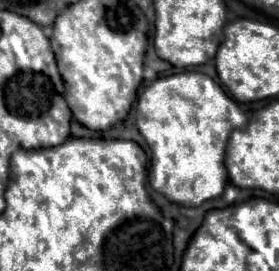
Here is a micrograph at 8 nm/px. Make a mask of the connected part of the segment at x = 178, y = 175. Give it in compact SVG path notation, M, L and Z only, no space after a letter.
M185 71L145 87L137 101L137 127L151 149L151 187L171 203L197 207L223 193L227 185L225 147L233 129L247 127L247 117L211 77Z

